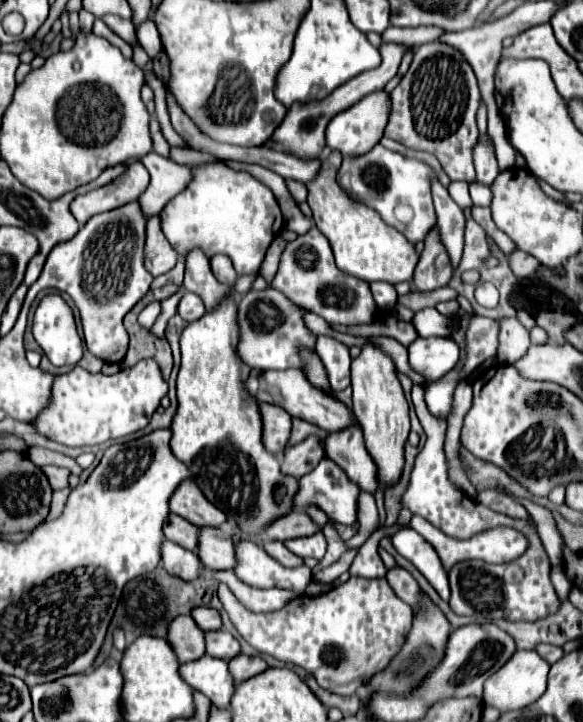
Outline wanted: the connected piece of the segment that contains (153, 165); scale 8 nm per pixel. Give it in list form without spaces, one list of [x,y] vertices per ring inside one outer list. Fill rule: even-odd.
[[[153,151],[147,153],[145,157],[141,157],[141,163],[151,173],[151,183],[137,201],[139,201],[141,213],[145,213],[145,217],[149,217],[149,215],[159,213],[165,207],[165,203],[169,199],[173,199],[173,195],[181,193],[185,189],[185,185],[189,185],[191,167],[177,165],[175,161],[161,157]]]

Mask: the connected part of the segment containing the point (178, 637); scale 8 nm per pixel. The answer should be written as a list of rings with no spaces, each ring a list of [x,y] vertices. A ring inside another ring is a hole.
[[[189,615],[175,617],[167,627],[167,641],[173,647],[179,663],[195,661],[205,655],[205,635]]]

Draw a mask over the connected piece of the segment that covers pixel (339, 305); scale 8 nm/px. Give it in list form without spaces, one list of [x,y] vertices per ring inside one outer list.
[[[313,227],[307,235],[301,235],[295,241],[287,243],[271,287],[281,291],[295,305],[317,313],[327,323],[339,323],[347,327],[367,325],[381,315],[381,309],[377,307],[369,291],[369,283],[337,269],[329,241],[321,235],[321,231],[317,231],[317,227]]]

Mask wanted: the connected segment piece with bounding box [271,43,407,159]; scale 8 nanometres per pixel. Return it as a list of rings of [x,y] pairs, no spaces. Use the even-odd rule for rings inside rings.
[[[381,43],[379,45],[379,53],[381,53],[381,65],[379,67],[363,71],[361,75],[349,79],[349,83],[343,83],[341,87],[337,87],[337,91],[333,91],[333,95],[329,95],[317,103],[293,103],[293,107],[289,107],[281,125],[273,131],[271,141],[277,143],[277,147],[285,149],[285,153],[295,155],[299,159],[319,159],[323,149],[325,149],[325,129],[327,129],[329,121],[337,113],[345,111],[349,105],[355,105],[365,95],[383,89],[387,85],[387,81],[395,77],[405,51],[407,51],[407,47],[401,43]]]

